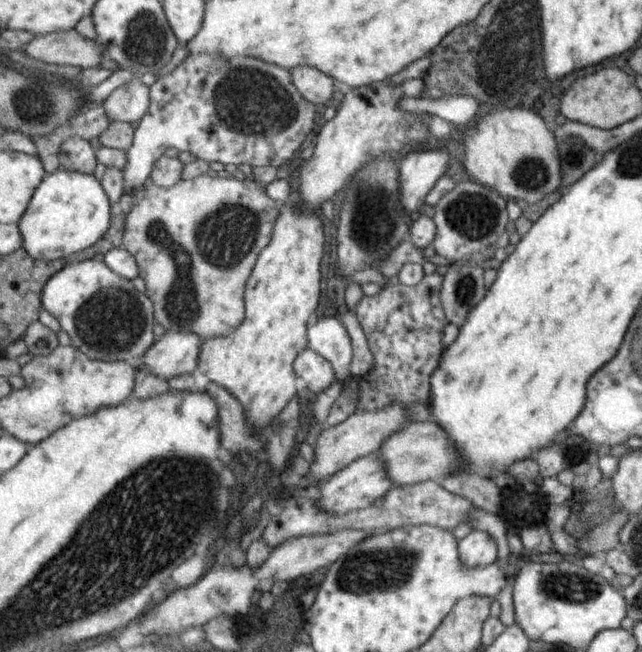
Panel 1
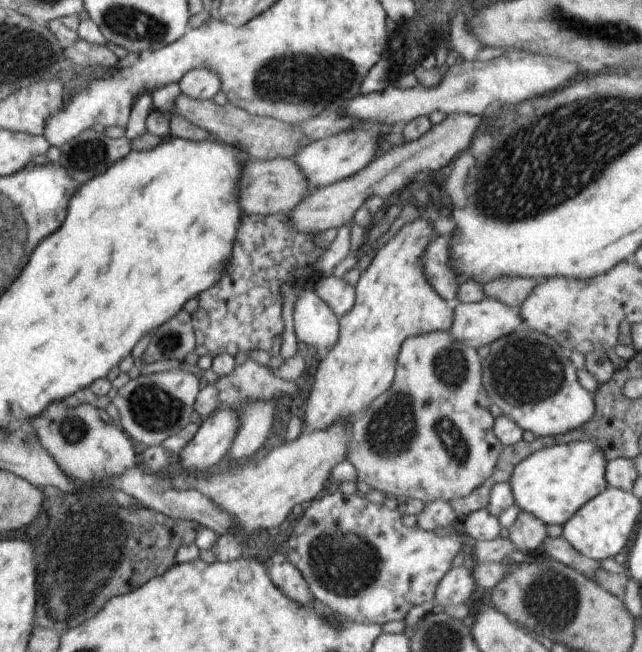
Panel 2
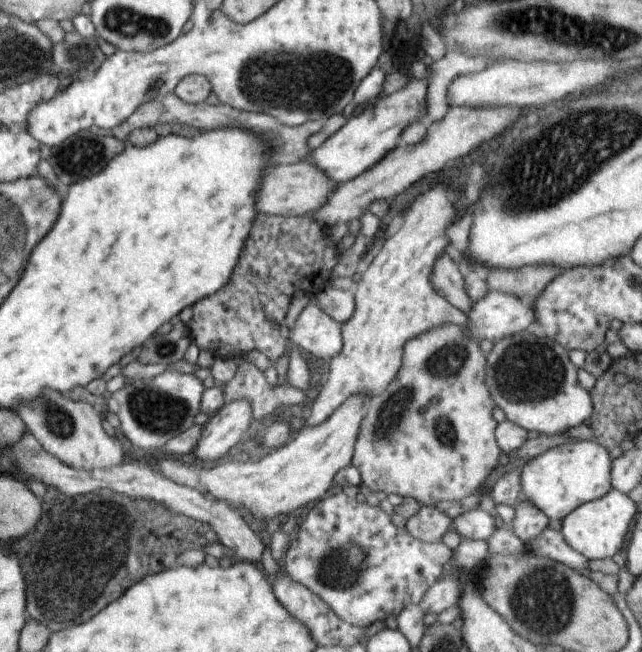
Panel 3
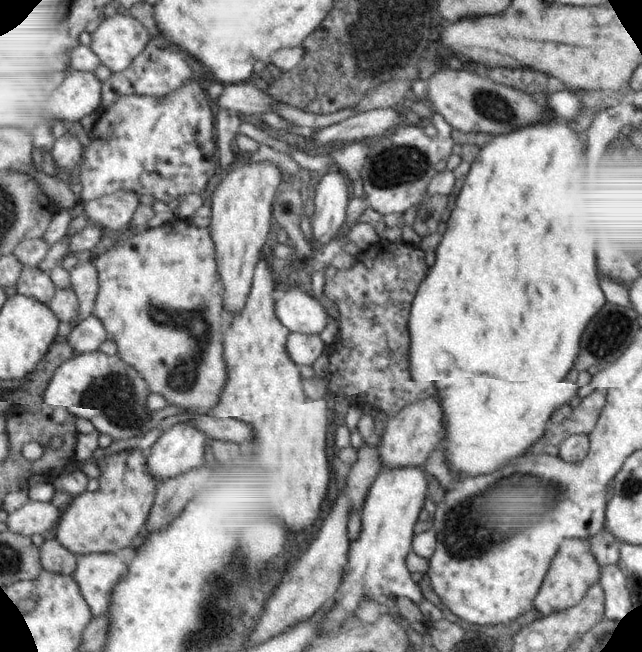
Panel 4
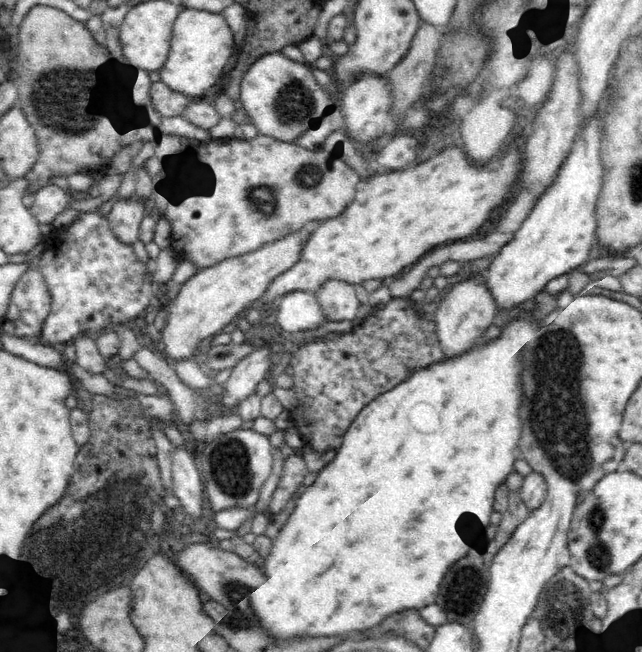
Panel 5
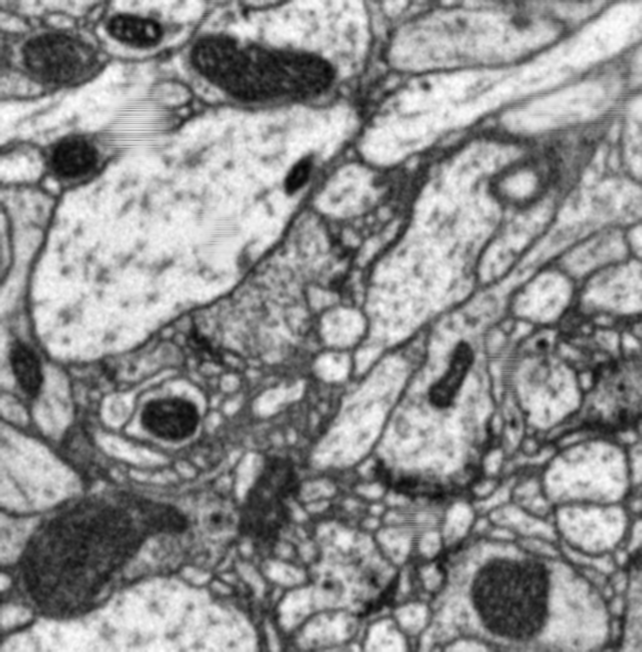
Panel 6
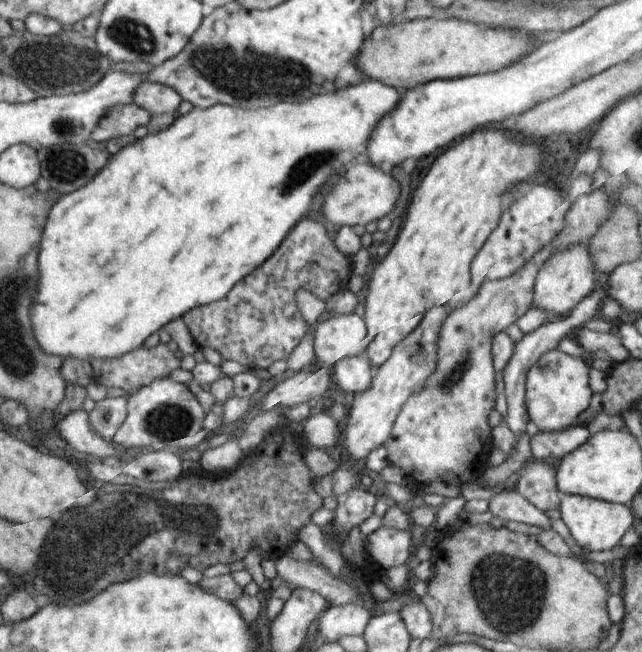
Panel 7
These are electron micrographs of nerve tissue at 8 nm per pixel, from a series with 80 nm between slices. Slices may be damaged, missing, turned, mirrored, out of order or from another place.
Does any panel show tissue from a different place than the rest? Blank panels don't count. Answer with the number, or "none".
none

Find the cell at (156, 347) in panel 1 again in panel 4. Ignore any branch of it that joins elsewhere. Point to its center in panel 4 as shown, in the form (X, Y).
(179, 450)

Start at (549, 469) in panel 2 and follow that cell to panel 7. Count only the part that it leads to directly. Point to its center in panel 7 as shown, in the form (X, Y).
(610, 467)

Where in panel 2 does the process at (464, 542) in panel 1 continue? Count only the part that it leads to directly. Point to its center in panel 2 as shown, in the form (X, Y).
(201, 84)

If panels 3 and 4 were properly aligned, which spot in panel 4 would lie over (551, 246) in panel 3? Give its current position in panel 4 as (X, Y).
(183, 519)

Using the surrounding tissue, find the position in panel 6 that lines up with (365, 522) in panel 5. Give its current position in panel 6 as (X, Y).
(137, 260)

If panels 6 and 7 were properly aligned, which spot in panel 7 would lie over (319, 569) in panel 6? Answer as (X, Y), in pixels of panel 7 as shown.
(326, 565)

